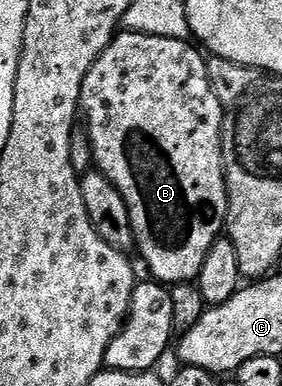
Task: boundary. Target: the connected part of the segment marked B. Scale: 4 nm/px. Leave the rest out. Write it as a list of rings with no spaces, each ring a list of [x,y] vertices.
[[[131,32],[117,33],[110,45],[100,53],[98,60],[94,60],[90,72],[86,72],[86,80],[82,80],[80,110],[83,121],[84,118],[88,121],[86,129],[89,143],[92,145],[92,161],[95,169],[99,173],[105,174],[118,188],[118,192],[122,192],[122,200],[126,200],[126,208],[130,212],[130,224],[136,237],[135,249],[140,250],[141,256],[144,257],[144,262],[148,265],[149,272],[152,273],[149,275],[161,284],[179,284],[181,282],[195,283],[196,277],[200,274],[198,285],[205,303],[208,306],[226,304],[226,300],[230,300],[230,296],[234,296],[237,290],[241,289],[242,279],[238,268],[238,251],[234,248],[231,238],[222,236],[228,221],[228,189],[224,179],[223,135],[226,108],[218,100],[218,96],[214,96],[214,88],[210,84],[210,76],[208,75],[208,58],[191,41],[182,38],[167,38],[166,36],[150,36],[149,34],[133,34]]]

